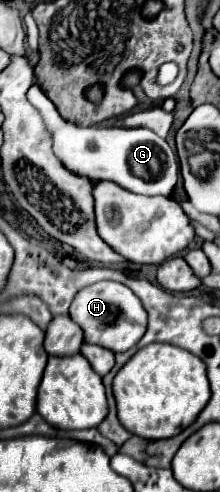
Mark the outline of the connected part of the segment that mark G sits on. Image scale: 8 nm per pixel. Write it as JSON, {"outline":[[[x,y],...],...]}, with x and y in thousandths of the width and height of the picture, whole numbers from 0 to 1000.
{"outline":[[[155,169],[127,181],[127,205],[182,226],[209,262],[236,274],[236,303],[273,331],[336,356],[436,368],[509,368],[627,396],[782,396],[809,368],[809,315],[745,278],[664,258],[373,258],[273,238],[245,209]]]}

